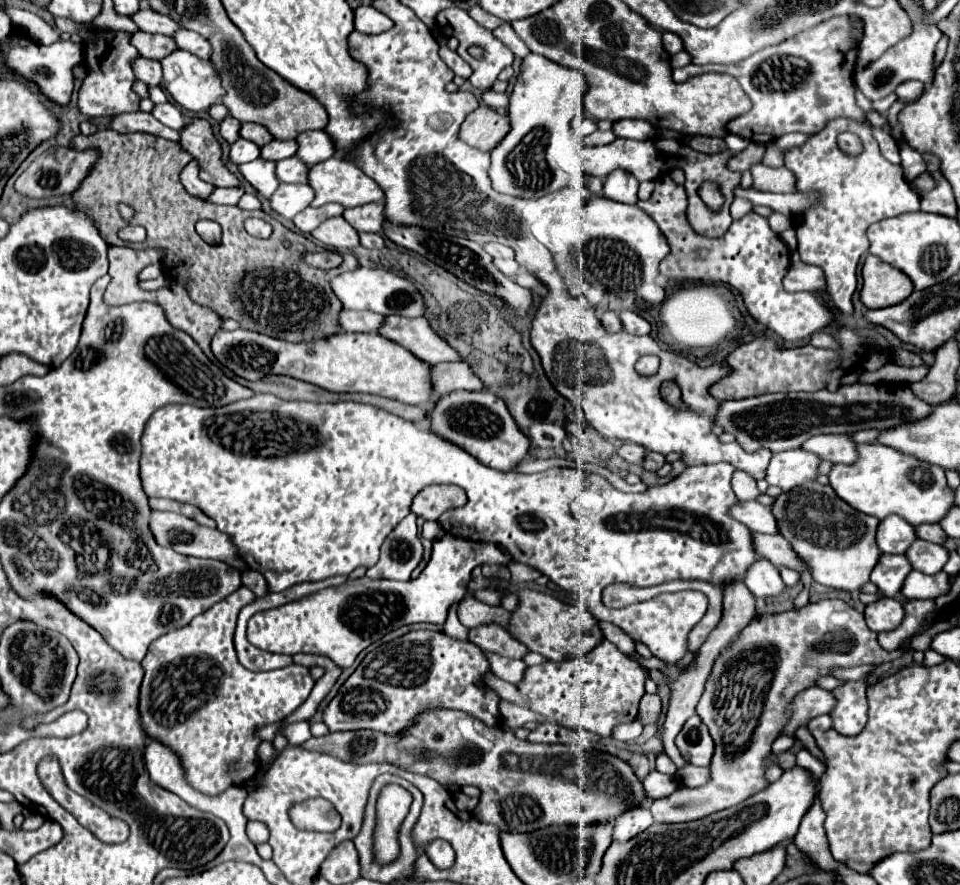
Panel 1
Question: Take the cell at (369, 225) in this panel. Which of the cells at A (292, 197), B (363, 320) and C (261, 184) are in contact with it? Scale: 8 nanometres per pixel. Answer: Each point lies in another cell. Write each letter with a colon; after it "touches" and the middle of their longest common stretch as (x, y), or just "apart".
A: apart
B: apart
C: apart

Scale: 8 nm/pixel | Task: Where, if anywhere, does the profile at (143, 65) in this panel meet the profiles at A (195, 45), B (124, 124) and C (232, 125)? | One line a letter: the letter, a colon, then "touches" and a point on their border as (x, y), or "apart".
A: apart
B: apart
C: apart

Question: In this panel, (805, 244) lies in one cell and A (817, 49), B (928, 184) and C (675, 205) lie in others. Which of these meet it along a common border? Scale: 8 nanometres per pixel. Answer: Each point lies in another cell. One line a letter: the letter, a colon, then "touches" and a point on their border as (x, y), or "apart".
A: touches (858, 120)
B: touches (915, 190)
C: touches (831, 304)

